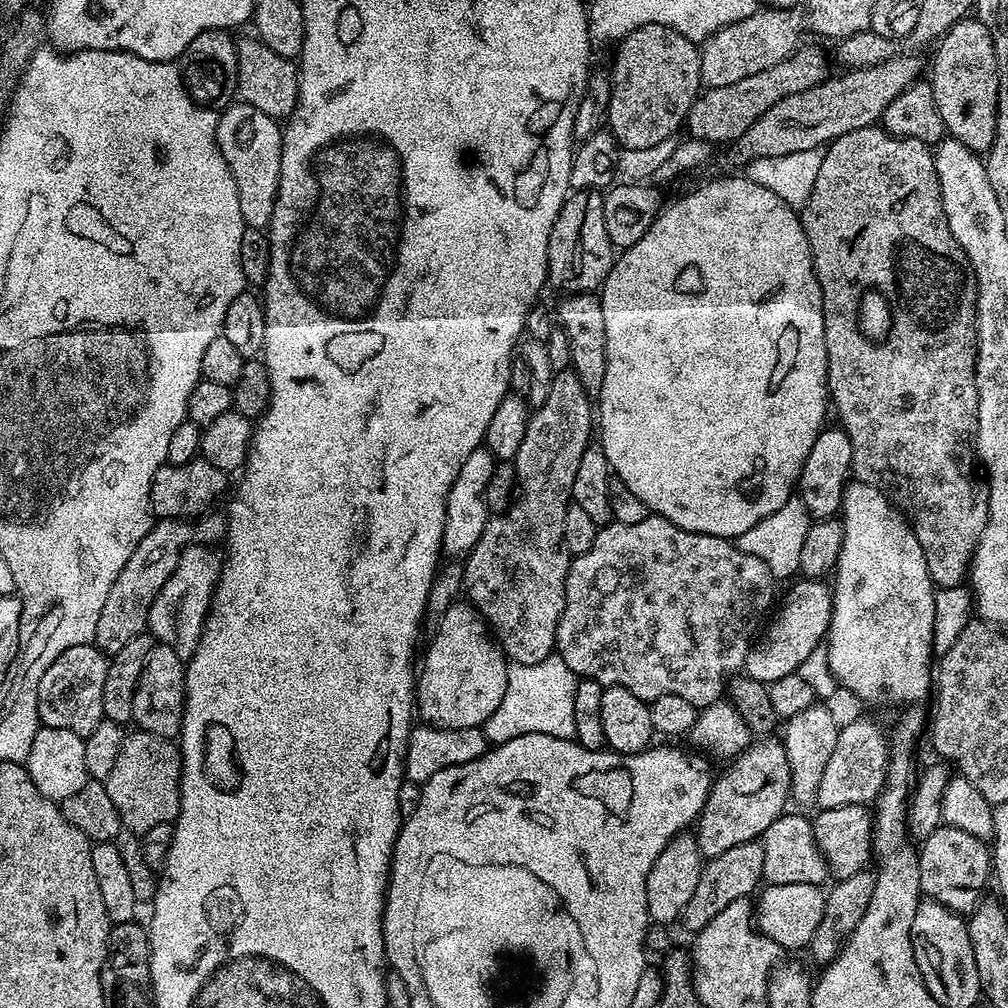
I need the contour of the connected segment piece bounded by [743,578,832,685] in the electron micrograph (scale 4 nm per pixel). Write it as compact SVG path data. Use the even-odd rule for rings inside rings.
M800 578L791 585L793 588L784 596L784 605L775 609L776 617L768 633L767 628L763 633L764 640L763 636L757 639L748 651L743 667L746 675L769 685L778 682L778 678L786 678L798 672L810 652L828 635L832 617L832 589L824 583L820 578Z

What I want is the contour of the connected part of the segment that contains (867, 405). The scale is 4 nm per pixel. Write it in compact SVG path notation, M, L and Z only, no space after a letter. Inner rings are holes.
M880 126L863 128L862 130L850 130L850 134L842 134L824 148L822 166L818 166L818 178L814 178L814 190L810 194L810 198L805 202L804 207L799 209L798 215L800 217L800 224L804 227L808 244L812 248L812 265L814 266L816 277L818 278L820 289L822 290L822 314L824 315L824 333L826 334L826 362L828 363L828 395L830 397L831 407L834 409L834 416L836 412L837 418L840 419L837 420L839 427L843 428L844 432L850 438L850 446L852 447L852 471L855 479L866 482L867 484L872 484L878 490L882 490L884 495L887 496L910 521L914 534L926 554L926 566L930 570L930 578L937 589L963 585L966 577L969 575L972 555L978 546L978 542L982 538L982 530L986 526L986 518L988 517L988 490L981 481L980 484L976 481L976 472L978 476L978 464L974 459L974 437L976 435L976 419L978 418L978 386L976 385L976 279L972 273L972 267L968 264L966 254L958 246L954 234L950 234L950 226L948 225L948 219L944 213L944 207L942 206L942 194L940 193L940 183L938 182L938 174L936 173L933 149L929 147L929 145L921 142L918 138L892 136L890 133L885 132L883 127ZM869 290L881 292L888 300L890 307L892 307L892 328L888 331L887 338L879 342L868 340L860 332L860 299L862 299L865 292Z

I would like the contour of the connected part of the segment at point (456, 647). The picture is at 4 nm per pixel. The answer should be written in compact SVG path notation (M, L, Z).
M457 602L446 610L446 614L435 625L436 633L428 644L428 653L424 656L424 665L419 665L414 693L414 708L421 721L434 728L478 728L491 718L494 710L502 702L508 685L509 661L500 645L496 643L484 617L467 602Z

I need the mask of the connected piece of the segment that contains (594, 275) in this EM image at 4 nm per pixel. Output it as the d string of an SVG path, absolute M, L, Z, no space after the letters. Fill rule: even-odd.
M600 190L573 191L554 222L554 230L550 230L548 284L556 287L560 294L595 293L604 287L604 280L610 274L614 263L613 233L609 217L608 220L604 217L604 196L605 193Z

